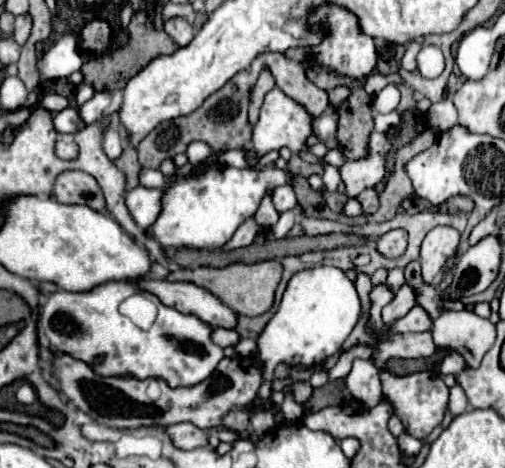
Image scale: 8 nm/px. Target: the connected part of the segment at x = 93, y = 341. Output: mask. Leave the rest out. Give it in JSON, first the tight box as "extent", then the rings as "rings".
{"extent":[38,281,224,387],"rings":[[[130,281],[102,283],[90,293],[60,289],[48,297],[46,305],[42,305],[38,327],[58,353],[84,361],[102,377],[154,377],[164,379],[170,387],[194,387],[194,383],[208,379],[224,359],[224,349],[212,341],[212,327],[194,315],[184,315],[162,305],[156,295],[146,293],[146,297],[158,305],[158,317],[148,331],[142,331],[128,317],[118,313],[120,301],[138,291],[142,289]]]}

